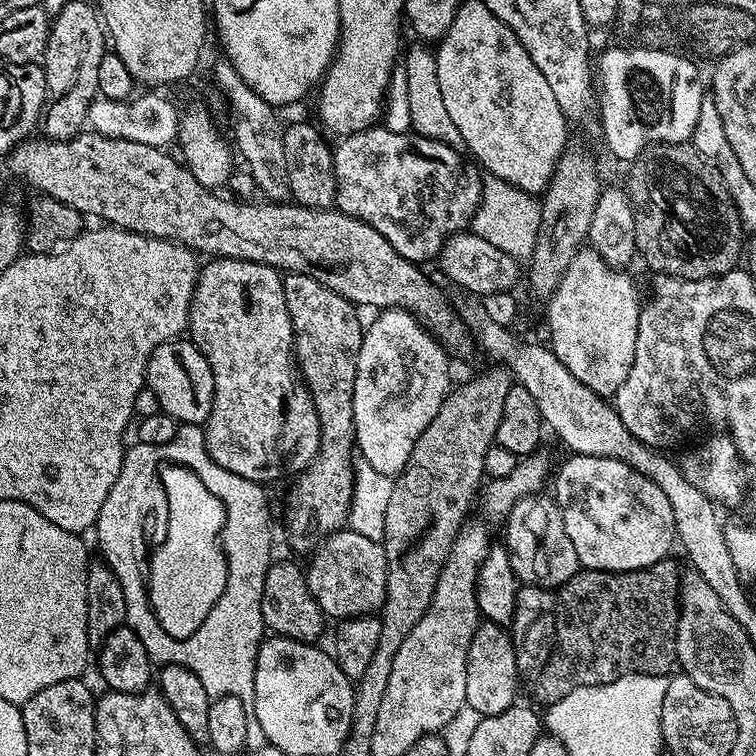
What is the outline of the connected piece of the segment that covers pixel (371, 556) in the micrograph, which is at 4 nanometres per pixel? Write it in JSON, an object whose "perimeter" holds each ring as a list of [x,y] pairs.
{"perimeter":[[[341,530],[325,536],[315,545],[311,556],[312,561],[306,565],[308,588],[325,617],[336,616],[341,621],[376,614],[383,609],[387,598],[387,556],[381,541]]]}

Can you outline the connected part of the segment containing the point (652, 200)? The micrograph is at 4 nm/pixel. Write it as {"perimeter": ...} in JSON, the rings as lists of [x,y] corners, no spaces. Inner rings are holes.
{"perimeter":[[[685,142],[682,144],[653,144],[644,149],[643,152],[639,152],[635,158],[635,160],[631,161],[630,168],[632,168],[632,173],[628,176],[628,184],[626,183],[626,191],[628,194],[628,200],[632,204],[632,209],[634,210],[634,234],[636,235],[636,250],[639,256],[639,259],[642,261],[645,260],[646,263],[649,264],[650,267],[653,268],[653,273],[662,275],[662,276],[677,276],[678,278],[682,278],[683,280],[705,280],[706,278],[714,278],[715,276],[725,276],[727,272],[733,271],[737,267],[736,264],[741,263],[742,260],[742,249],[746,244],[746,233],[743,228],[740,226],[740,215],[738,214],[738,210],[734,206],[734,202],[730,198],[730,194],[726,190],[726,182],[720,176],[720,171],[716,168],[716,165],[712,163],[712,161],[707,160],[702,154],[698,154],[698,150],[693,148],[691,143]]]}

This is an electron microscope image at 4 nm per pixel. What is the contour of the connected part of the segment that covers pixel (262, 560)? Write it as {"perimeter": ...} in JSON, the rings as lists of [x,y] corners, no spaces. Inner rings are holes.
{"perimeter":[[[180,424],[179,428],[184,432],[184,436],[176,436],[180,439],[180,444],[175,444],[172,440],[162,446],[136,442],[133,443],[133,448],[131,445],[125,451],[122,470],[94,525],[98,552],[103,557],[112,540],[128,540],[128,496],[136,500],[136,496],[140,496],[140,488],[151,489],[158,469],[165,462],[183,465],[208,482],[225,480],[225,484],[215,485],[214,491],[230,517],[226,520],[223,529],[223,536],[228,539],[228,544],[224,544],[224,550],[228,552],[228,548],[232,548],[232,552],[236,552],[236,560],[231,560],[229,570],[232,572],[234,586],[239,589],[239,601],[234,603],[232,610],[228,610],[228,616],[226,614],[222,616],[224,622],[222,622],[220,642],[212,642],[212,646],[206,650],[206,648],[196,648],[196,639],[190,637],[185,639],[181,652],[175,652],[171,645],[167,645],[165,650],[158,651],[156,662],[161,665],[180,664],[198,676],[202,686],[206,687],[209,697],[236,697],[250,708],[254,704],[254,670],[257,668],[257,650],[260,649],[266,629],[261,606],[250,606],[252,600],[244,600],[244,593],[256,592],[256,588],[263,588],[265,574],[272,562],[272,557],[270,557],[272,528],[268,525],[268,508],[264,505],[265,489],[238,474],[224,472],[222,466],[218,466],[218,462],[214,462],[214,458],[210,458],[206,450],[204,430],[201,425]],[[184,440],[188,440],[188,444],[184,444]],[[234,540],[237,540],[237,543],[233,543]],[[237,605],[239,605],[238,608],[236,608]]]}

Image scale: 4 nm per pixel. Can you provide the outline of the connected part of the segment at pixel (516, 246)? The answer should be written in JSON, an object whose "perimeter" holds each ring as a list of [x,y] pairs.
{"perimeter":[[[485,175],[483,182],[480,205],[472,216],[471,231],[486,238],[490,246],[498,246],[498,250],[516,257],[521,262],[527,261],[538,242],[540,200],[533,193],[510,186],[497,176]]]}

